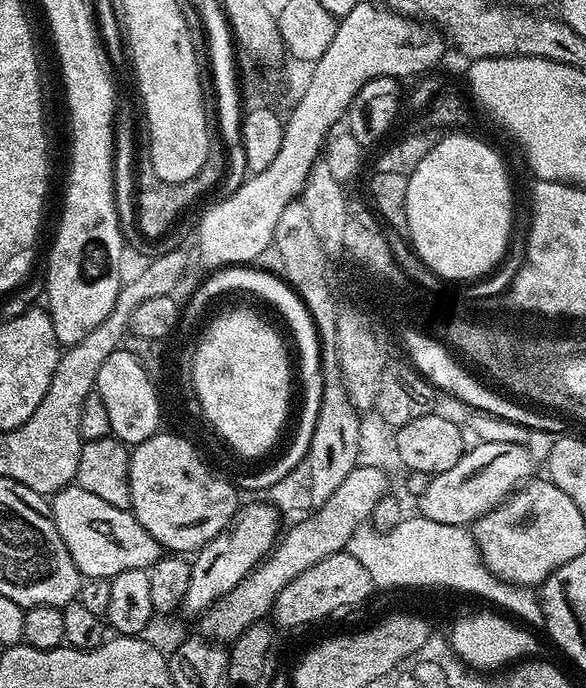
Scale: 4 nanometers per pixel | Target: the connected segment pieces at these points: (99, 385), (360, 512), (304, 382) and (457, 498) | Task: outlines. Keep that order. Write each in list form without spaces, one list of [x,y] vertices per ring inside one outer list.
[[[117,350],[102,362],[102,370],[98,370],[95,391],[106,402],[106,414],[110,414],[112,435],[123,444],[135,446],[146,442],[146,438],[155,436],[161,431],[160,396],[156,393],[157,381],[147,376],[146,370],[132,353]]]
[[[359,466],[343,479],[342,486],[330,494],[328,501],[319,505],[304,521],[291,525],[279,537],[272,551],[248,573],[248,576],[230,590],[228,596],[211,604],[199,617],[201,637],[213,642],[235,642],[251,624],[263,621],[282,592],[302,570],[322,562],[335,552],[343,552],[357,529],[363,527],[372,516],[374,506],[389,493],[389,473],[377,467]]]
[[[242,265],[221,267],[208,274],[208,277],[195,288],[186,304],[185,302],[183,303],[179,313],[176,329],[177,335],[180,334],[184,338],[188,337],[197,328],[206,308],[211,304],[212,300],[232,292],[252,294],[258,298],[262,298],[272,307],[276,308],[292,332],[300,360],[300,368],[298,364],[296,376],[299,391],[300,388],[302,390],[302,404],[300,406],[298,424],[288,448],[274,464],[262,469],[260,472],[244,474],[238,478],[235,477],[234,480],[237,489],[241,491],[248,490],[250,492],[256,492],[252,494],[258,494],[260,490],[262,492],[269,491],[280,480],[288,476],[292,470],[303,465],[308,457],[310,441],[314,434],[314,425],[317,422],[318,410],[321,409],[322,390],[324,389],[320,361],[320,339],[318,338],[315,322],[305,306],[304,300],[285,281],[264,270]]]
[[[488,440],[473,448],[471,445],[464,456],[450,466],[450,470],[431,477],[426,492],[418,498],[419,515],[434,522],[471,526],[478,518],[504,503],[533,475],[531,472],[532,456],[520,444],[511,444],[508,440]]]

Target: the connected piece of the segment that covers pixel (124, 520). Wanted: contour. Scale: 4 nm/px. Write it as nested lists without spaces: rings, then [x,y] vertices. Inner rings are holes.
[[[77,484],[68,485],[51,497],[50,515],[75,565],[87,579],[110,580],[125,570],[147,571],[166,554],[129,509],[111,506]]]

